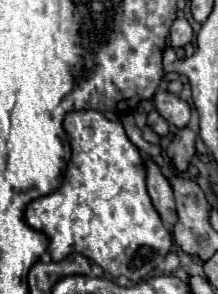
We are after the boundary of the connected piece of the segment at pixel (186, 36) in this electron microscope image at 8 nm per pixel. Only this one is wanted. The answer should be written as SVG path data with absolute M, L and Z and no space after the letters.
M176 19L170 29L170 43L174 49L184 47L192 39L192 27L186 19Z

